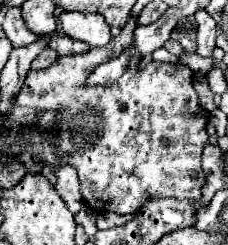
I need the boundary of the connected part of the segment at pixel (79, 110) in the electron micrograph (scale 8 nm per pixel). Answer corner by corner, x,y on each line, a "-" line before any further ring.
130,18
120,34
108,42
108,46
90,48
80,56
58,58
52,66
40,72
30,70
16,98
18,106
30,106
38,116
50,110
56,112
52,124
58,128
58,136
52,146
60,146
60,154
68,154
68,164
78,172
82,200
98,212
134,214
150,196
172,196
178,200
196,202
202,198
202,186
206,184
206,174
200,166
200,160
202,150
208,144
208,112
198,104
198,96
192,86
192,72
184,64
150,62
148,66
138,68
140,58
134,54
128,60
128,70
110,86
88,86
86,82
98,64
118,58
130,48
130,36
134,34
136,26
138,18

